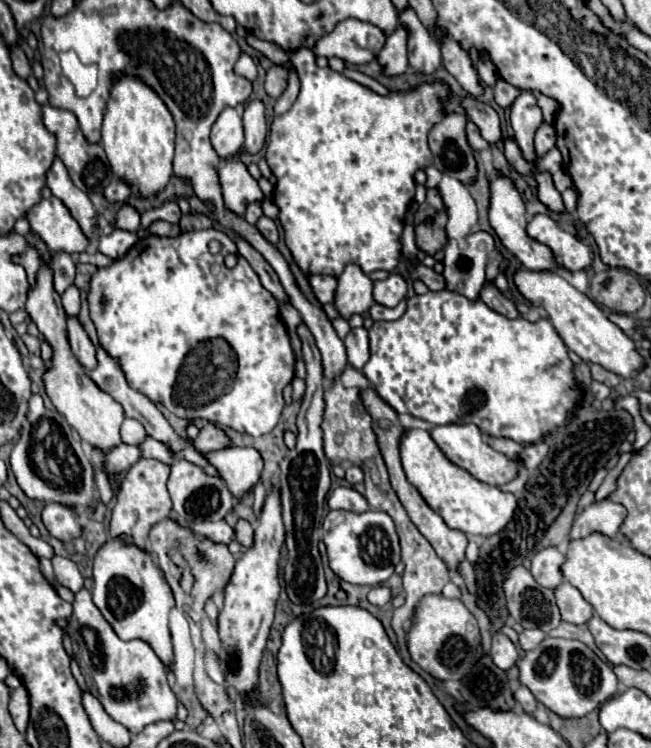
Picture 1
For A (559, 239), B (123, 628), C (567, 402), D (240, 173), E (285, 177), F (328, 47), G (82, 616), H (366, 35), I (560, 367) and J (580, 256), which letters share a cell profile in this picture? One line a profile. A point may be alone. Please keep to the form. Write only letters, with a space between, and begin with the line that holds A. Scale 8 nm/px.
A J
B
C I
D
E
F H
G

